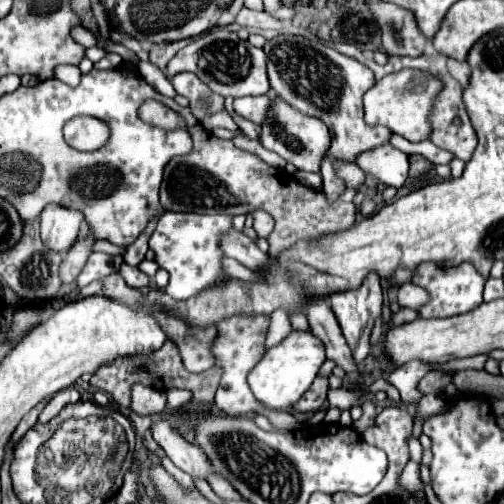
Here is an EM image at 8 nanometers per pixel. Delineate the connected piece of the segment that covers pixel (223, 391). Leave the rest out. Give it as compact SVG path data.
M236 314L224 318L216 324L216 338L212 342L212 354L216 358L216 366L222 370L222 380L216 392L216 406L224 414L250 414L258 412L260 404L246 384L248 372L264 358L266 354L266 332L268 332L268 316L266 314Z

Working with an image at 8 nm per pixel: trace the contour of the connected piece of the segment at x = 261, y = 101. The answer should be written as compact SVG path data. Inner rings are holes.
M244 96L244 98L236 98L232 104L234 112L242 118L248 118L256 124L262 122L266 110L270 108L270 98L268 96Z

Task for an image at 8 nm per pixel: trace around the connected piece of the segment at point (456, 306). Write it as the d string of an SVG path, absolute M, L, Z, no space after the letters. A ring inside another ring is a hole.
M422 262L410 282L414 286L420 286L428 292L430 300L418 308L418 318L444 318L444 316L454 316L454 314L464 314L466 310L472 310L474 306L478 306L482 302L482 290L486 284L486 276L482 272L476 270L476 266L472 262L462 262L458 266L452 268L444 268L438 266L434 262Z

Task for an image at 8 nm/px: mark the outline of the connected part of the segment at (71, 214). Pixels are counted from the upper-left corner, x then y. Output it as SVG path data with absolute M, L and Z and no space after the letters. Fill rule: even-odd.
M46 206L40 218L42 242L48 250L64 254L78 240L78 232L82 226L82 212L68 210L62 206Z

